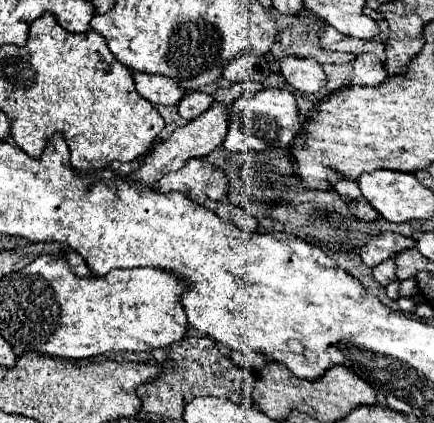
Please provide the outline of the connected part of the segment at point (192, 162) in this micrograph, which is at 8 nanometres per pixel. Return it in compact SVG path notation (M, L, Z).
M188 159L188 163L164 175L158 183L158 191L170 193L180 191L194 203L204 205L208 199L222 199L228 193L228 179L222 169L214 167L204 159Z

